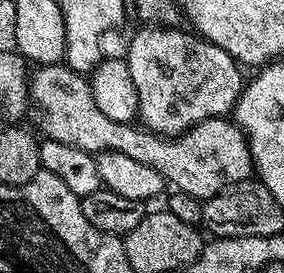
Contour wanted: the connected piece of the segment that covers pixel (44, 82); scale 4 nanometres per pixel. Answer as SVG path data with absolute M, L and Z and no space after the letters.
M64 64L38 66L32 71L29 79L29 105L31 118L33 114L32 125L45 138L59 140L59 144L71 144L71 148L83 148L94 156L100 154L102 150L123 152L123 156L131 156L131 160L139 160L139 164L147 164L147 168L158 170L174 191L182 190L187 192L187 196L204 200L222 194L230 186L250 181L255 174L253 158L249 155L249 140L236 121L228 117L209 118L206 122L192 126L187 133L176 136L162 136L137 124L116 122L99 110L99 104L95 104L95 96L91 96L88 77L77 74Z

